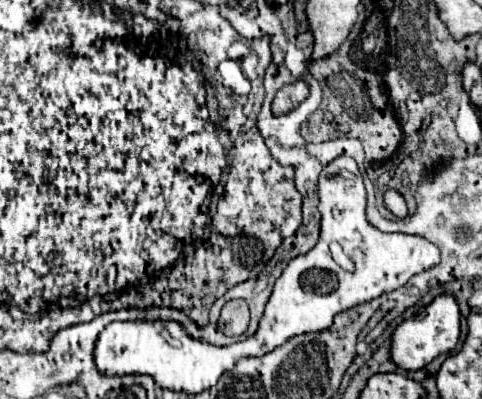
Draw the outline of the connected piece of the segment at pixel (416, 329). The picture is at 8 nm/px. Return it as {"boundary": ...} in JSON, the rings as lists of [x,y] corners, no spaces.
{"boundary":[[[436,296],[424,310],[416,316],[404,320],[396,326],[390,338],[390,356],[398,368],[404,370],[420,370],[428,366],[438,354],[454,350],[458,344],[458,328],[460,328],[460,312],[454,296]]]}

